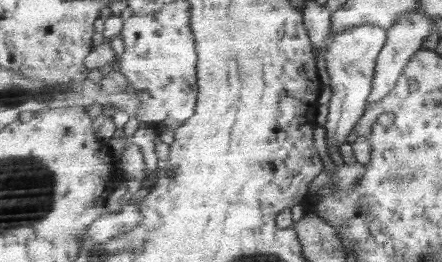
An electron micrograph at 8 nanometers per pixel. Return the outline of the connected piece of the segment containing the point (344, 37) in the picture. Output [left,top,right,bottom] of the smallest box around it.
[325,25,388,146]

